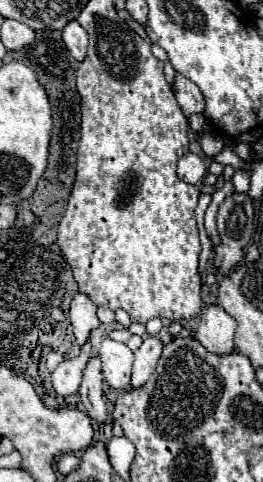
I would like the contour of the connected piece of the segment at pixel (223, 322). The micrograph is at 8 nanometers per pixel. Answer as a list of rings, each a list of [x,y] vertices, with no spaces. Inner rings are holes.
[[[210,306],[196,328],[194,338],[212,354],[230,354],[234,350],[236,320],[220,306]]]

